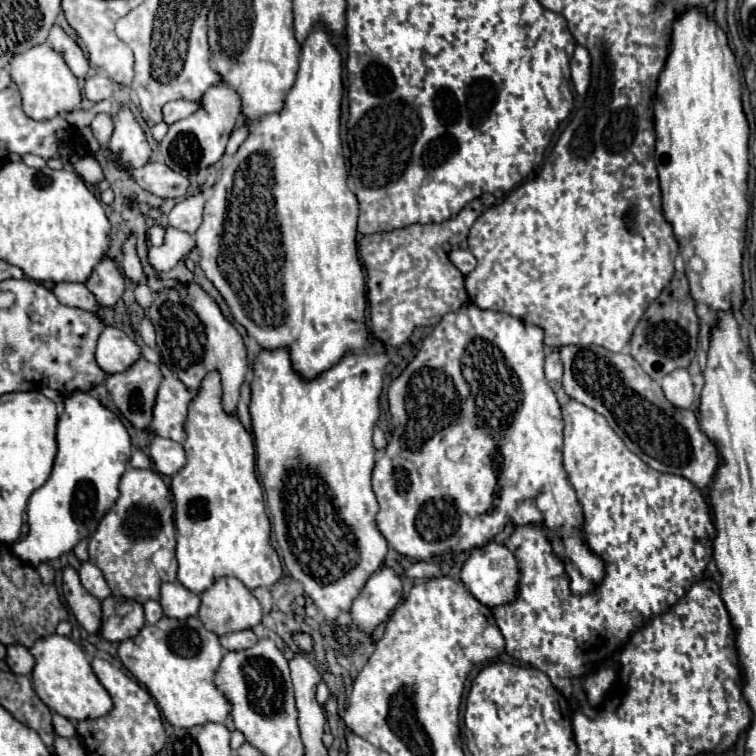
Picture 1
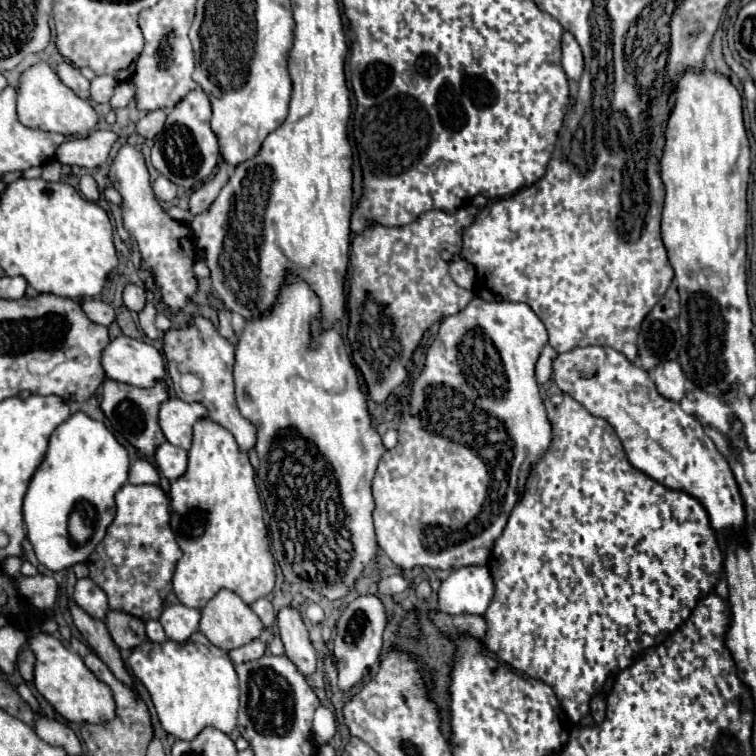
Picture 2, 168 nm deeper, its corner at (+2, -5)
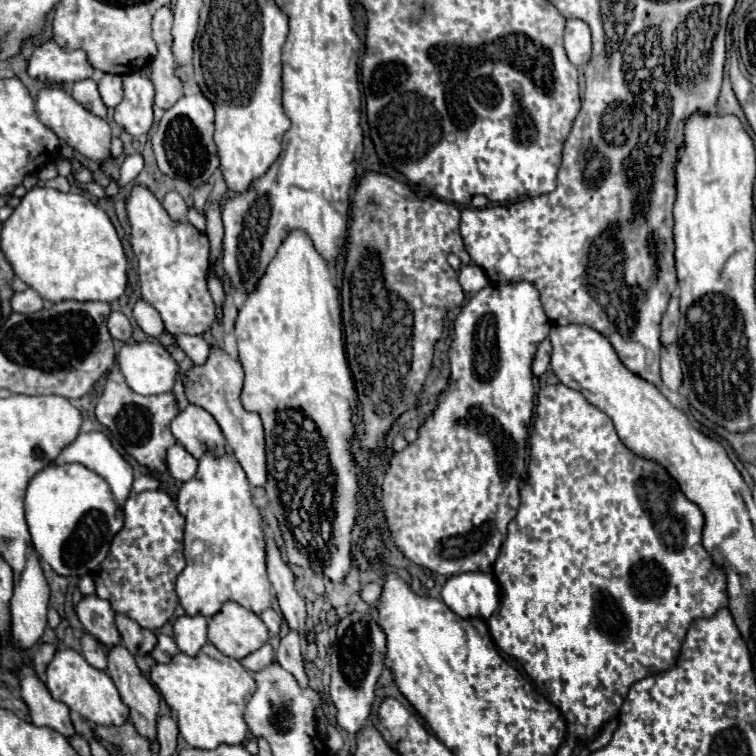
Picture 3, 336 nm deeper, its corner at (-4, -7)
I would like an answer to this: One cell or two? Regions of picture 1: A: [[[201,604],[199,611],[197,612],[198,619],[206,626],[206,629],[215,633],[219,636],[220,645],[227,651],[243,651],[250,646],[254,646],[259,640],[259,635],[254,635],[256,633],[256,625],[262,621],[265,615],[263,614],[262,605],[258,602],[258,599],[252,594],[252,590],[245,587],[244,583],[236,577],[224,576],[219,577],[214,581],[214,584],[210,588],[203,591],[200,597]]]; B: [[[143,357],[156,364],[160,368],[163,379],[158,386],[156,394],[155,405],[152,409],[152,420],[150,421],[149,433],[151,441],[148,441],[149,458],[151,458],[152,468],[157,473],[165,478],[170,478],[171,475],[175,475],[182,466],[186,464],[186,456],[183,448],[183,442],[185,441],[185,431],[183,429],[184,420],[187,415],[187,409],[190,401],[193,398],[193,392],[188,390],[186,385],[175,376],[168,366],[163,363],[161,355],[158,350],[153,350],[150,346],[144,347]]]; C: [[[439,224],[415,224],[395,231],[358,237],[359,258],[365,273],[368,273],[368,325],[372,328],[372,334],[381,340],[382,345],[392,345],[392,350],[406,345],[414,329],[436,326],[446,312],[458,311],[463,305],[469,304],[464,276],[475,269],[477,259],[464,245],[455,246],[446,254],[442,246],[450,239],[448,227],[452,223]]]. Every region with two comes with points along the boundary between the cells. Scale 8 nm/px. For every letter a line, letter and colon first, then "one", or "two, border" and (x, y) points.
A: two, border (253, 630), (243, 628), (225, 632), (219, 636)
B: two, border (152, 436), (157, 434), (182, 444)
C: two, border (449, 254), (449, 260), (464, 275)

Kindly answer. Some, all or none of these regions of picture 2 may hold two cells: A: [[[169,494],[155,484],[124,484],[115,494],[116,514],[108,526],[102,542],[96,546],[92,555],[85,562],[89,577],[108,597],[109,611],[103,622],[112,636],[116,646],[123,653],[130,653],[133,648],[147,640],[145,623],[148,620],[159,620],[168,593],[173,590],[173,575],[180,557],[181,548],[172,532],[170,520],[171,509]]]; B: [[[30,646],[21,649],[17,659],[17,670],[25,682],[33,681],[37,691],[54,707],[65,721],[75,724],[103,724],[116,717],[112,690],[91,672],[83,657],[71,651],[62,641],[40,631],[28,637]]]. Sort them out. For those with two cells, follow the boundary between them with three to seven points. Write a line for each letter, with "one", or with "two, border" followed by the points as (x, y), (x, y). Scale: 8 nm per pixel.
A: two, border (109, 609), (124, 611), (145, 622)
B: two, border (28, 648), (35, 656), (33, 680)

